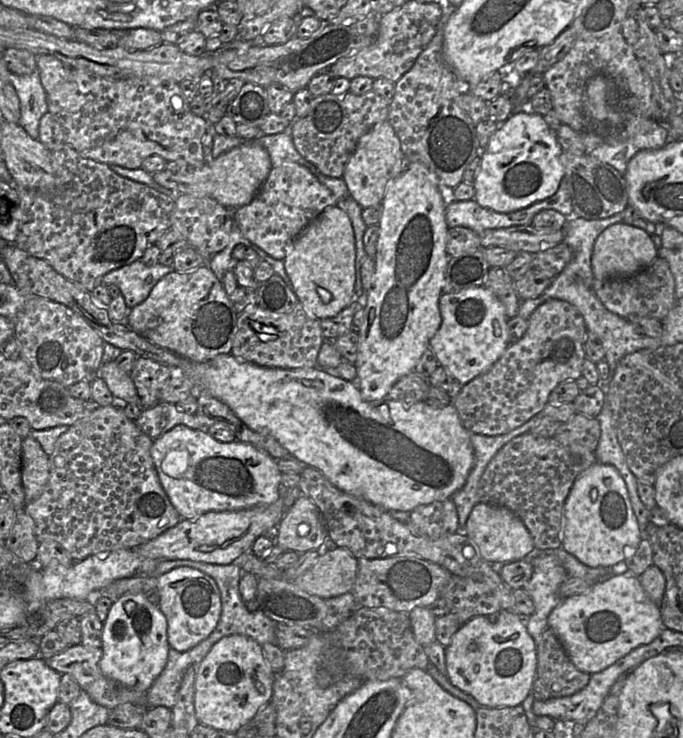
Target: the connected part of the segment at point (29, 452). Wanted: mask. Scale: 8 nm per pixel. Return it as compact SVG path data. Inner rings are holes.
M30 435L22 440L22 486L25 505L37 499L49 480L50 461L40 443Z

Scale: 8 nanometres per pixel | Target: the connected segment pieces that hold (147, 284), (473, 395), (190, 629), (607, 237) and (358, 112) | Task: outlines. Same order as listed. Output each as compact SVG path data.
M136 260L105 274L99 283L105 286L110 284L117 286L127 307L132 309L149 296L152 288L160 279L173 271L173 267L160 263L146 266L141 260Z
M550 299L536 308L528 322L524 336L510 344L488 371L467 384L455 381L447 392L469 432L486 436L508 433L540 413L558 384L582 376L588 330L576 307L566 301Z
M177 567L160 576L134 575L113 581L107 586L92 593L93 601L96 597L108 597L112 602L125 594L146 594L156 591L160 597L159 608L167 620L167 640L170 648L179 652L188 651L205 640L215 629L221 615L221 594L213 578L190 567Z
M625 223L613 224L596 239L591 257L593 276L597 280L629 278L649 266L658 257L651 236Z
M373 90L355 95L350 91L344 95L332 93L315 96L307 115L291 124L291 135L298 153L325 176L341 178L346 163L354 152L359 139L376 123L388 119L389 100Z

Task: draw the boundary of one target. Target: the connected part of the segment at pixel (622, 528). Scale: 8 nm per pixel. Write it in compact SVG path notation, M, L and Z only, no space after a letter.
M596 462L574 481L562 511L561 547L591 568L610 569L624 562L643 538L626 484L617 469Z

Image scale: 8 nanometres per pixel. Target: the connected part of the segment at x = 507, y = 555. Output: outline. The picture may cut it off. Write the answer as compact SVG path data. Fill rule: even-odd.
M477 503L466 521L466 535L489 563L507 564L523 560L533 549L533 539L521 519L507 508Z

